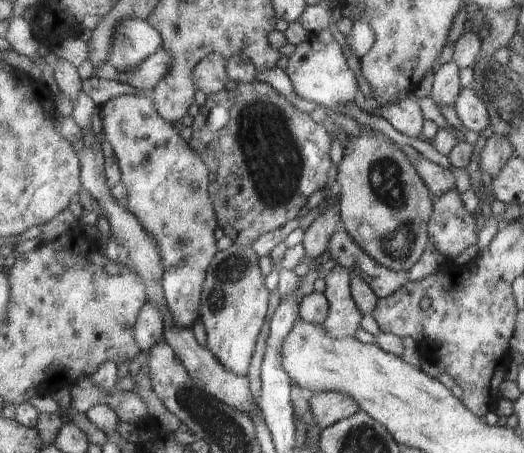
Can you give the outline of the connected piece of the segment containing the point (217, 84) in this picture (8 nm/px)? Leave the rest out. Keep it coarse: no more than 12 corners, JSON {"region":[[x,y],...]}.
{"region":[[210,53],[194,67],[195,85],[206,95],[228,82],[226,61]]}

